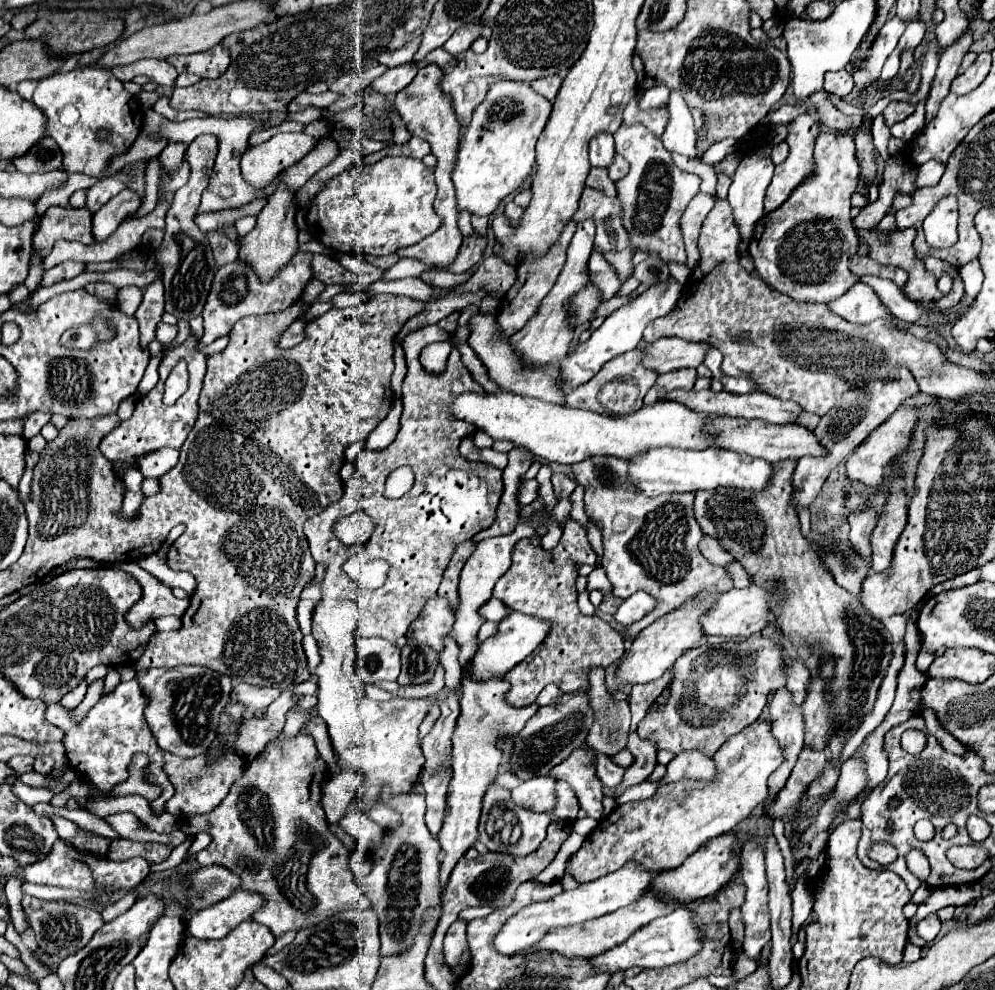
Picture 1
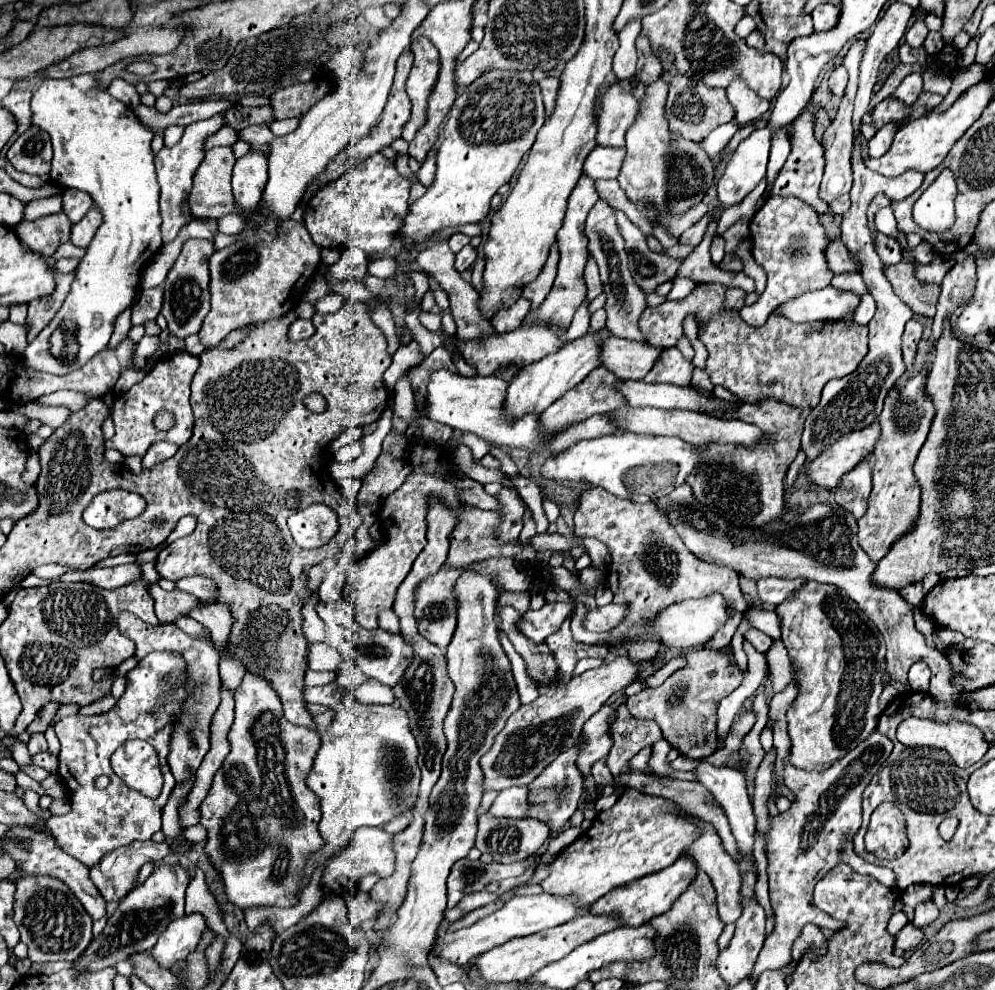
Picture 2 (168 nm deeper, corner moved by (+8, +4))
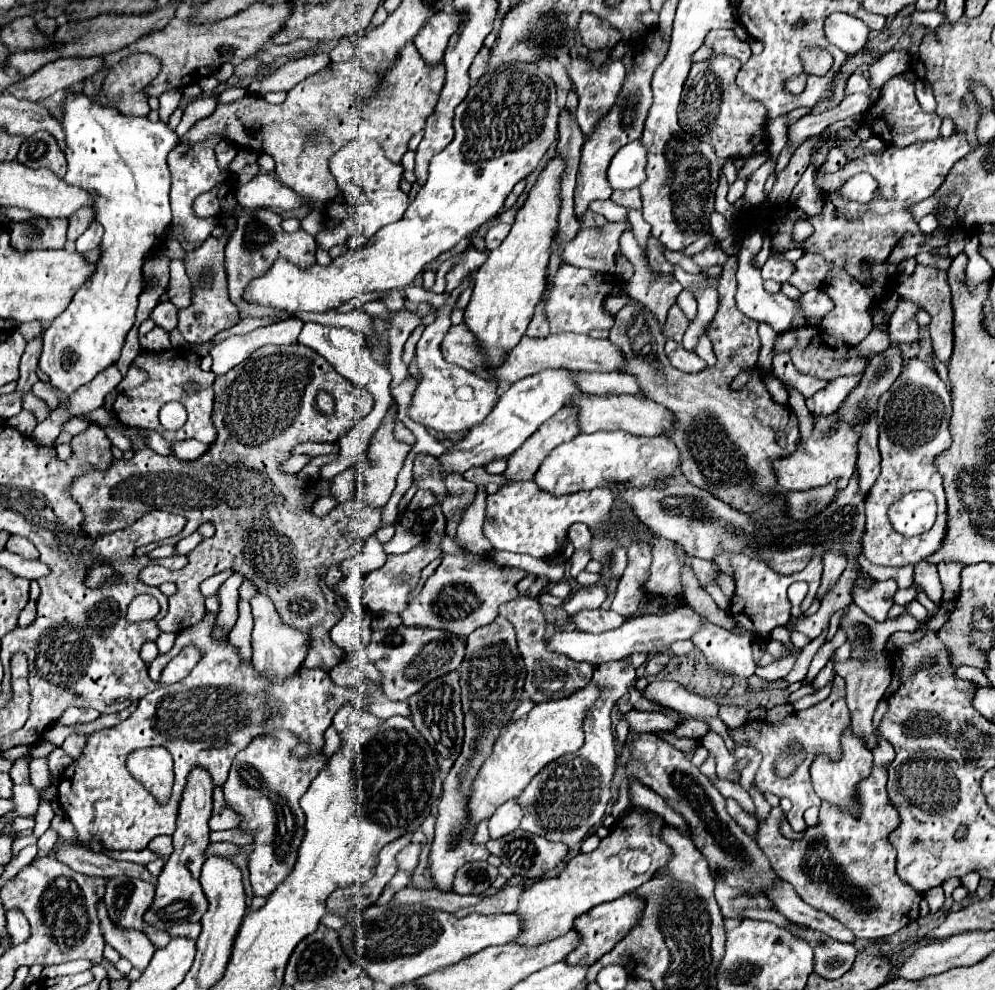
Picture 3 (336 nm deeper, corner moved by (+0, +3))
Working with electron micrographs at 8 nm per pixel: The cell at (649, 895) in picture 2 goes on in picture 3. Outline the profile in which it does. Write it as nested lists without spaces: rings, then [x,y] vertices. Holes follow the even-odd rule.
[[[629,893],[629,895],[623,895],[615,901],[601,903],[597,907],[593,907],[591,911],[583,913],[581,917],[577,917],[575,923],[573,923],[573,929],[581,931],[581,943],[577,945],[577,951],[571,951],[569,959],[565,959],[565,961],[577,963],[577,965],[583,965],[583,967],[593,965],[601,955],[609,953],[609,949],[633,929],[633,925],[641,919],[643,907],[645,907],[643,899],[639,899],[635,893]]]

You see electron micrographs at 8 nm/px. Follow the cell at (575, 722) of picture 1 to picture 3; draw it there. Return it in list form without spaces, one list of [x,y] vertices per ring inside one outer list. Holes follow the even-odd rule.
[[[589,683],[585,689],[579,689],[567,699],[535,705],[529,711],[527,721],[525,717],[521,717],[513,725],[509,725],[505,733],[501,733],[501,737],[493,745],[491,755],[485,759],[485,763],[481,765],[471,785],[469,803],[467,803],[467,819],[473,829],[483,819],[489,819],[499,805],[503,805],[509,799],[515,799],[549,761],[565,753],[573,753],[583,745],[581,725],[583,725],[587,707],[595,703],[597,695],[599,695],[599,689],[593,683]]]

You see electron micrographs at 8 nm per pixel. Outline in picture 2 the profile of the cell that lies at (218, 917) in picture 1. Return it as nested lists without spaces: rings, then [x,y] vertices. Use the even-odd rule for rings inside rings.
[[[193,912],[173,920],[167,930],[159,936],[153,946],[153,958],[161,968],[171,968],[177,960],[187,958],[193,950],[197,950],[201,942],[201,934],[207,930],[207,920],[203,914]]]

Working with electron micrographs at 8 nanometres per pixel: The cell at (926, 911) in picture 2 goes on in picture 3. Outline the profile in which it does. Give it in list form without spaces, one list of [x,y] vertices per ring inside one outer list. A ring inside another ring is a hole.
[[[941,887],[929,889],[923,897],[929,901],[931,911],[939,911],[939,909],[941,909],[941,905],[943,905],[943,901],[945,901],[945,895],[943,895],[943,889],[941,889]]]

